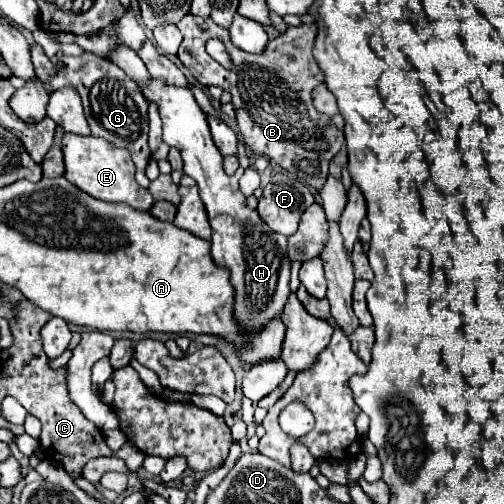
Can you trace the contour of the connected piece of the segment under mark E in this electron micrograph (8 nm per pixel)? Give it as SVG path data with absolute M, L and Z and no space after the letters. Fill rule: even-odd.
M64 134L62 140L64 160L66 160L66 180L70 180L76 188L84 190L92 198L104 202L124 202L136 210L150 210L154 198L148 190L140 188L134 180L134 162L128 150L120 150L116 146L108 146L106 140L96 136L76 136Z

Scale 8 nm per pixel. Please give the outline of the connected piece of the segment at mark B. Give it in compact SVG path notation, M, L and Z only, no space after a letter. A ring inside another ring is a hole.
M188 14L176 26L184 36L178 50L180 62L202 86L220 86L232 94L236 120L246 146L252 152L272 158L284 170L298 174L298 178L312 188L322 190L328 178L328 164L340 152L344 134L334 126L330 116L320 114L312 106L312 90L324 82L324 74L312 54L318 26L290 26L284 34L270 42L264 54L248 54L236 48L230 42L228 30L216 26L210 18ZM210 38L220 38L226 44L234 62L232 70L222 68L208 56L204 44Z

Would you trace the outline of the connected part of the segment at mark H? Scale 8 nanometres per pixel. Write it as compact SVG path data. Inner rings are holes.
M150 78L146 84L138 82L138 88L148 102L158 106L164 142L180 150L184 172L192 176L200 188L200 198L212 224L212 258L218 266L224 266L232 272L230 282L236 290L236 320L246 330L256 332L282 312L290 294L290 260L286 256L286 236L272 232L268 224L260 220L258 212L246 206L246 196L238 188L240 174L226 176L222 168L222 154L212 142L206 114L194 100L190 86L170 86L160 78Z

